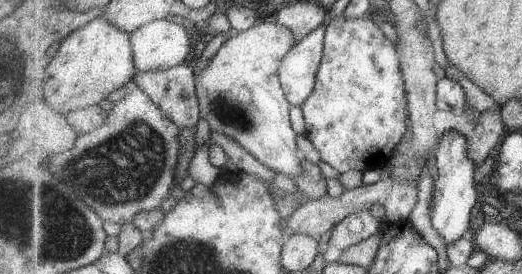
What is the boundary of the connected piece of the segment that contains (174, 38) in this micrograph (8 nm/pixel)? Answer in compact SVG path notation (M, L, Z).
M158 19L131 33L138 71L164 71L182 65L190 56L190 34L176 22Z

